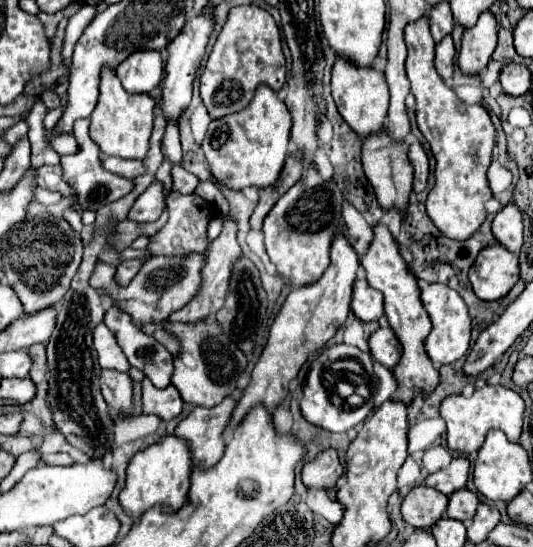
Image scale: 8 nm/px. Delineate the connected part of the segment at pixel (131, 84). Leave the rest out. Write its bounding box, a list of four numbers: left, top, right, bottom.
[116,50,164,94]

